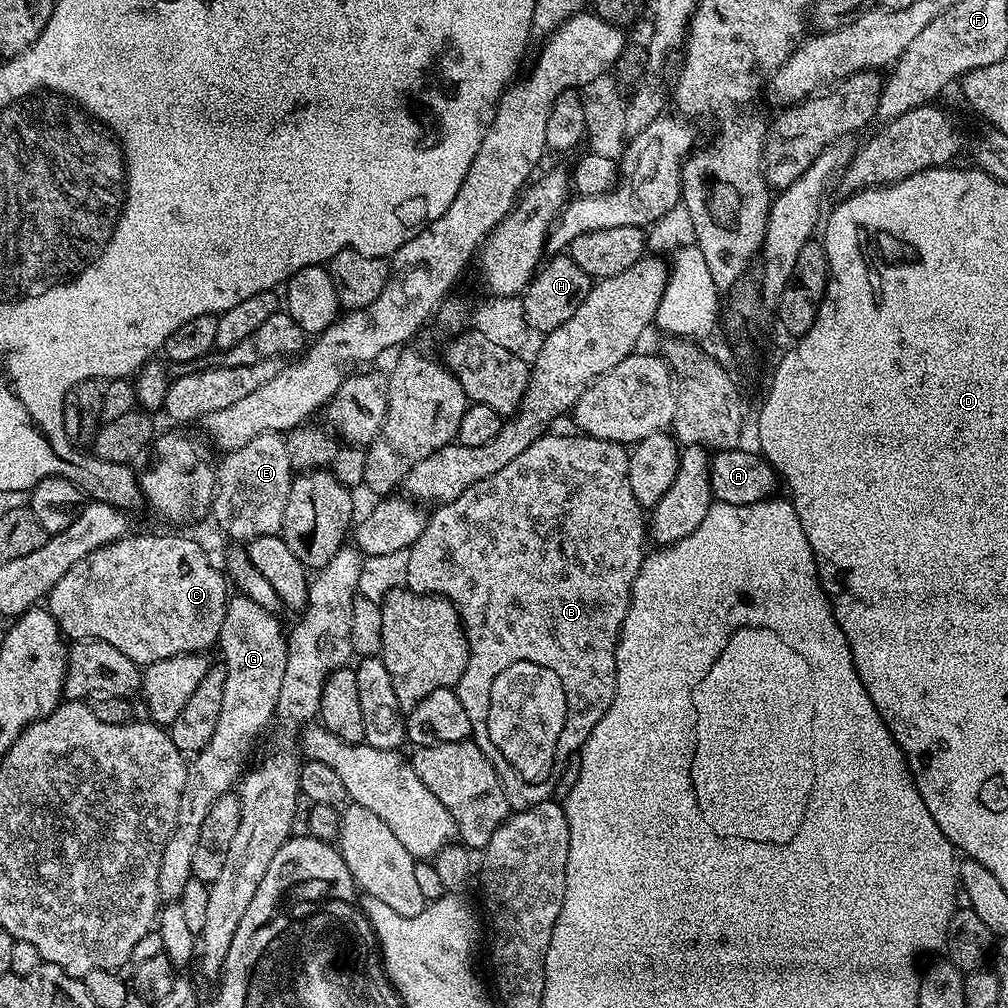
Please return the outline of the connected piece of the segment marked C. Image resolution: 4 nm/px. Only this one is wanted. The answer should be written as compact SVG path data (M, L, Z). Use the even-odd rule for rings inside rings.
M125 534L119 540L115 540L109 544L103 544L98 550L86 554L86 558L74 562L74 566L70 566L70 570L66 570L66 574L62 574L62 578L58 578L58 582L52 587L52 591L46 597L46 607L56 620L56 625L59 626L61 633L72 642L77 640L110 642L110 646L114 646L114 650L122 650L122 654L126 654L126 658L130 658L135 664L141 666L153 664L162 658L185 656L191 652L207 653L209 651L207 648L211 644L213 647L219 641L220 631L222 630L222 618L224 617L224 611L230 599L230 584L226 579L225 573L219 567L216 569L212 565L211 558L204 553L203 546L198 541L191 540L188 536L132 535Z

